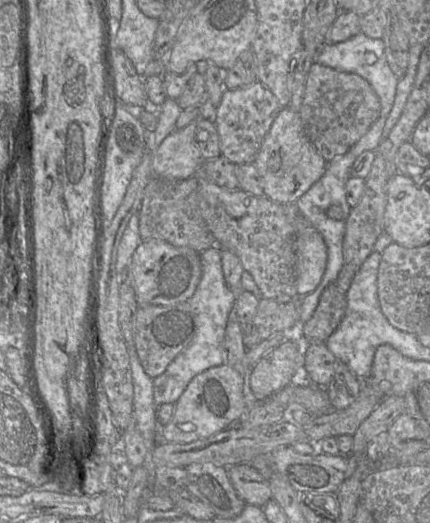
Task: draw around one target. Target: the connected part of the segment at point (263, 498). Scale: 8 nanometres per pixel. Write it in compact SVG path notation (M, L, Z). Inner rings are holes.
M239 463L227 468L229 479L246 502L262 507L272 499L268 481L250 463Z

